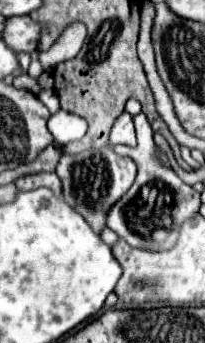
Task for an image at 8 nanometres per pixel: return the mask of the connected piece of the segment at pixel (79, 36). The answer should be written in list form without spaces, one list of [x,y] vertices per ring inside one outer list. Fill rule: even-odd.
[[[71,24],[59,39],[51,45],[49,51],[39,53],[39,61],[45,71],[51,71],[55,65],[73,59],[81,50],[87,37],[87,29],[84,24]]]

